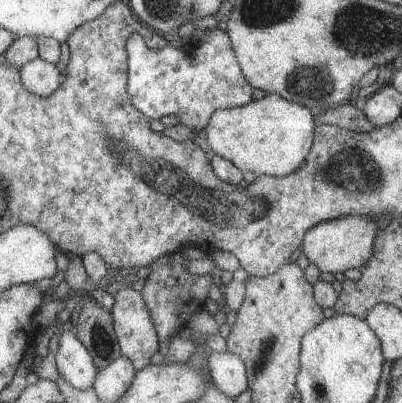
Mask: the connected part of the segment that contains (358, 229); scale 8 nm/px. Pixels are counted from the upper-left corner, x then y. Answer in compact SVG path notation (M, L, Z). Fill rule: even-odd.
M346 216L313 225L313 228L304 234L301 241L302 254L319 272L334 275L343 274L350 268L360 269L367 264L369 257L372 257L372 249L378 231L376 220L377 218L368 216Z

